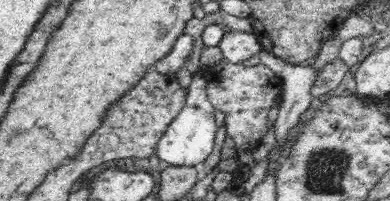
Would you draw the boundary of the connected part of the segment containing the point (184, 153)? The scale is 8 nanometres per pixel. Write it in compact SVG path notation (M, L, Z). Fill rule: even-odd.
M202 70L193 72L184 108L168 125L166 132L164 132L157 142L156 156L158 156L162 166L194 166L200 168L206 158L208 158L208 154L214 150L214 138L216 138L218 126L214 121L214 107L206 98L205 84L206 81Z

